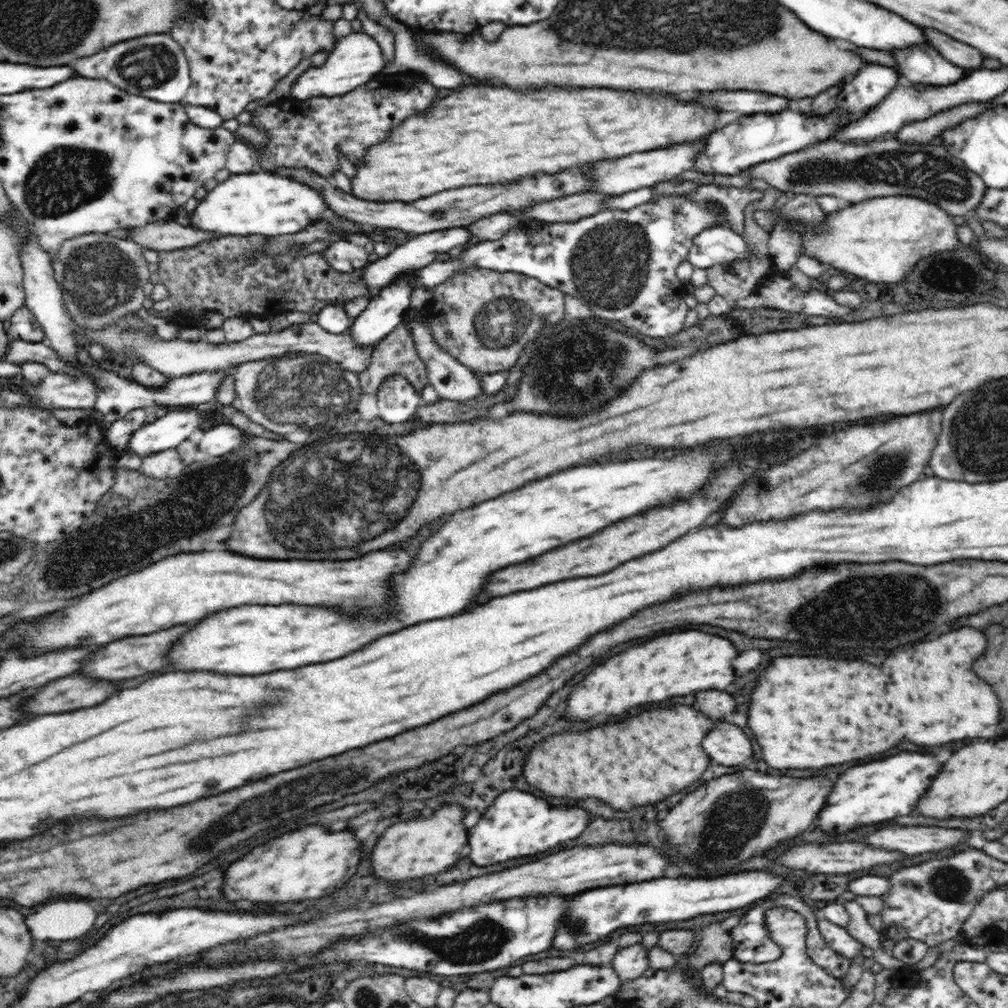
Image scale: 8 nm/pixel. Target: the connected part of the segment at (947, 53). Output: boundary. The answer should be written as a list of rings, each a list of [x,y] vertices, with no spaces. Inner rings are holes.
[[[918,26],[922,28],[922,31],[926,32],[926,38],[930,40],[930,44],[940,52],[944,59],[950,61],[956,66],[962,67],[963,69],[982,69],[982,62],[984,62],[984,56],[974,48],[974,46],[968,46],[964,42],[958,42],[958,40],[952,40],[948,38],[946,34],[942,34],[939,30],[932,30],[932,28],[923,28],[923,26]]]

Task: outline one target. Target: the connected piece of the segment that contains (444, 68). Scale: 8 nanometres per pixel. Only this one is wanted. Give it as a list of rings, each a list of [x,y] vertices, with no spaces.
[[[390,15],[377,20],[380,26],[390,30],[394,36],[394,60],[385,62],[384,74],[413,73],[426,79],[436,88],[456,88],[464,82],[464,74],[447,62],[440,62],[441,58],[433,54],[424,54],[424,46],[416,46],[412,42],[413,30],[404,23],[397,21]]]

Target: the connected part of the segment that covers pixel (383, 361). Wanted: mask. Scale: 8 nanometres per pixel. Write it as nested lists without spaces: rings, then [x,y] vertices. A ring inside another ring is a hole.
[[[410,314],[406,315],[402,319],[402,322],[373,348],[368,364],[365,366],[365,369],[358,374],[362,393],[376,395],[382,382],[384,382],[386,378],[390,378],[390,376],[396,376],[396,374],[405,378],[409,384],[413,386],[413,389],[419,393],[424,390],[424,384],[429,384],[430,379],[428,379],[426,365],[424,365],[424,361],[420,359],[418,351],[416,351],[416,345],[414,345],[414,337],[412,337],[412,333],[410,333],[410,329],[408,329],[408,320],[410,317]]]

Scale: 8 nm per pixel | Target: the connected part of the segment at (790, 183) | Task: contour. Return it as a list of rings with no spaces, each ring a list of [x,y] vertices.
[[[877,139],[859,145],[826,140],[806,150],[752,166],[744,173],[751,178],[762,178],[785,194],[806,194],[816,198],[828,195],[847,204],[903,195],[938,205],[953,217],[972,212],[988,190],[978,174],[964,167],[964,163],[944,147],[899,143],[894,139]]]

